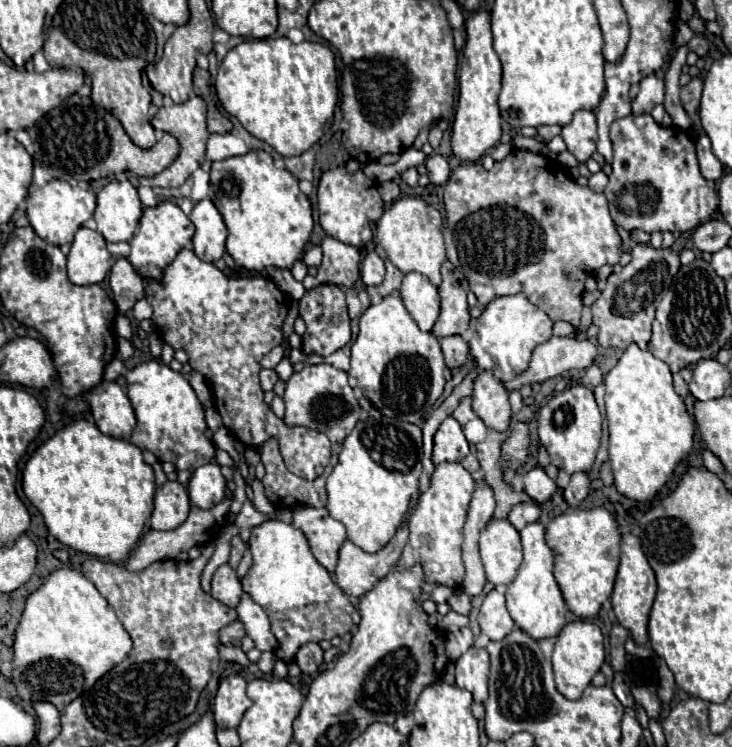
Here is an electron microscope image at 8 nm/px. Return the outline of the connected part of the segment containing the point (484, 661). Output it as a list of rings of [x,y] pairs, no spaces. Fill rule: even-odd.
[[[470,646],[456,660],[456,686],[468,690],[476,702],[484,702],[488,698],[488,670],[488,652],[484,648]]]

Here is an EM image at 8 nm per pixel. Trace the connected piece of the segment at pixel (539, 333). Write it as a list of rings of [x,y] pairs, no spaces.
[[[524,292],[514,296],[500,296],[488,302],[480,318],[470,320],[472,340],[470,354],[480,370],[488,370],[500,382],[510,382],[528,368],[532,350],[552,336],[552,320],[544,310],[534,306]]]

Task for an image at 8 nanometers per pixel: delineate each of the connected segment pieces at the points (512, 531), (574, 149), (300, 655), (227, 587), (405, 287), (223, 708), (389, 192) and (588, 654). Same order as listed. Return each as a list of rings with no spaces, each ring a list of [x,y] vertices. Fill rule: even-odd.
[[[492,518],[480,534],[480,554],[486,578],[492,584],[510,584],[522,564],[518,530],[508,520]]]
[[[578,110],[570,124],[562,128],[560,134],[568,146],[568,152],[578,160],[586,162],[596,152],[596,116],[590,110]]]
[[[308,642],[308,644],[302,644],[298,648],[294,660],[304,674],[312,676],[312,674],[318,672],[318,668],[322,664],[322,656],[324,656],[324,650],[316,642]]]
[[[222,564],[212,576],[212,596],[230,608],[236,608],[242,592],[244,590],[236,572],[228,564]]]
[[[408,272],[402,280],[400,296],[408,314],[416,320],[418,328],[430,332],[440,312],[440,298],[436,286],[432,286],[422,274]]]
[[[230,674],[220,680],[220,688],[212,704],[216,726],[236,728],[250,706],[252,700],[246,696],[246,680],[240,674]]]
[[[391,180],[385,181],[378,185],[378,192],[385,203],[392,204],[397,198],[400,197],[401,190],[398,184]]]
[[[576,620],[576,622],[566,624],[562,632],[558,634],[554,654],[552,654],[558,692],[564,694],[568,700],[578,700],[584,688],[594,678],[594,674],[600,670],[602,662],[604,662],[604,638],[602,638],[600,628],[586,620]]]

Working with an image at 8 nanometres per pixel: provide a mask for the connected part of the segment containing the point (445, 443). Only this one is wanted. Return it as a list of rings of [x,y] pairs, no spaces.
[[[448,416],[438,432],[434,434],[434,454],[432,454],[432,462],[440,464],[440,462],[460,462],[462,458],[466,458],[470,454],[470,446],[468,440],[464,438],[462,426]]]

